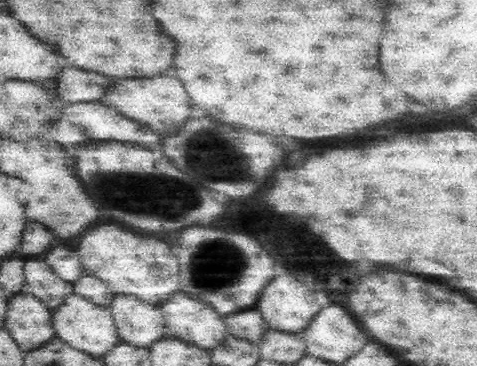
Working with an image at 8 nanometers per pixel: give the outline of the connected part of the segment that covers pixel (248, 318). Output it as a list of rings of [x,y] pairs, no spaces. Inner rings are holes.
[[[257,309],[229,314],[224,316],[224,320],[228,327],[228,335],[236,336],[254,344],[258,344],[263,339],[263,334],[267,330],[271,330],[267,320]]]

